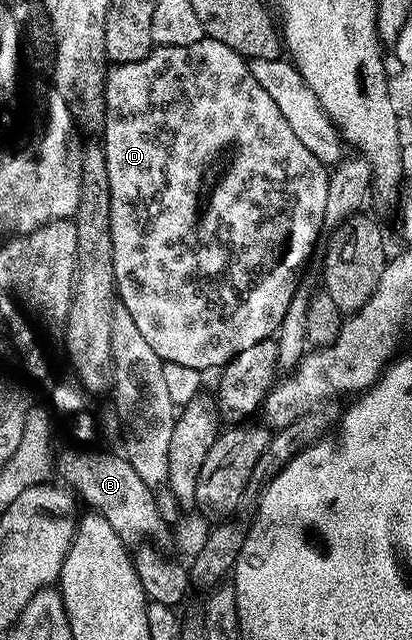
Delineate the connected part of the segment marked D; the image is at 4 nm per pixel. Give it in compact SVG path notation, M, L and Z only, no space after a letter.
M209 38L200 42L192 42L192 46L155 46L150 49L150 53L136 62L127 64L115 64L107 71L106 74L106 126L104 129L104 147L106 149L106 161L108 162L108 184L110 186L110 197L112 198L112 260L114 261L114 286L116 289L117 299L132 314L132 322L136 322L136 330L156 350L156 354L167 364L176 366L192 366L192 370L206 374L209 368L221 370L226 367L226 363L236 354L244 350L249 350L251 346L256 346L256 342L269 340L277 333L281 326L282 319L288 311L289 303L300 289L298 275L302 272L302 267L310 260L310 255L314 252L314 247L318 244L318 235L324 232L323 224L325 202L328 195L329 175L327 165L320 163L316 154L311 154L308 149L302 145L300 138L292 134L288 121L284 114L280 114L276 102L272 102L272 97L267 94L261 87L256 78L252 78L252 70L249 63L242 57L239 52L233 52L224 42L216 42Z

